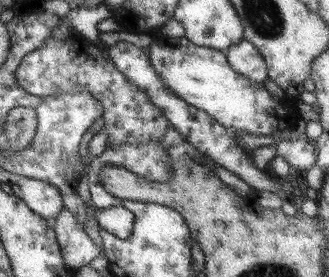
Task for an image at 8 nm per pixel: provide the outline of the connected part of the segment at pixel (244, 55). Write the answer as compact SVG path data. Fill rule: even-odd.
M242 40L232 44L224 51L230 68L234 69L240 76L254 82L268 80L268 68L264 58L260 56L257 47L250 41Z

